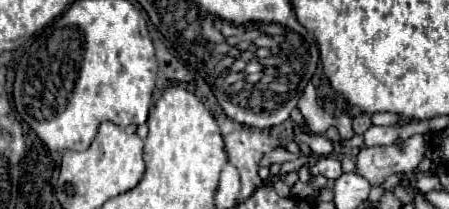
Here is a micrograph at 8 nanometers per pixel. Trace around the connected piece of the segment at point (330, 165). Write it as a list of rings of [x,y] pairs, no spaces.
[[[330,156],[320,158],[320,160],[318,160],[310,170],[312,170],[314,176],[322,174],[322,176],[326,176],[326,178],[334,178],[334,180],[342,174],[342,170],[340,170],[340,162],[334,160],[334,158],[330,158]]]

